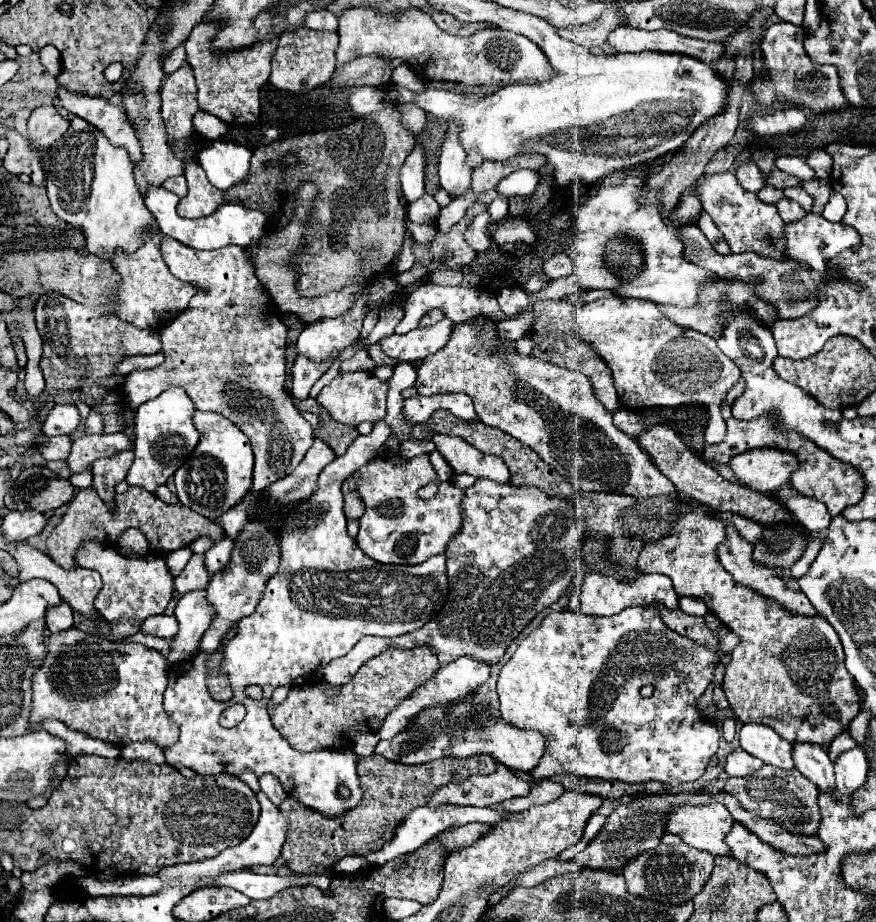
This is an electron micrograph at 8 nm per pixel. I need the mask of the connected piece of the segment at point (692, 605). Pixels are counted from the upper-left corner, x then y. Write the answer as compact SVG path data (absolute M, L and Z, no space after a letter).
M680 597L680 609L690 615L706 615L708 613L702 599L690 599L690 597Z

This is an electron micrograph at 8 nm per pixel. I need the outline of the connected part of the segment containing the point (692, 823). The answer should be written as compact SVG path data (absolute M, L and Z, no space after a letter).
M682 803L682 805L668 811L664 831L672 833L672 835L678 835L686 845L696 847L700 851L708 851L712 855L728 855L724 837L726 837L726 831L730 831L732 823L734 823L734 819L730 817L728 809L722 803L710 803L710 805Z

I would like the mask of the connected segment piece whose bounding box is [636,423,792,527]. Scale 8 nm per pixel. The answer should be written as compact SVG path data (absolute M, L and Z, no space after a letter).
M656 423L652 427L648 427L642 435L636 437L640 449L644 449L654 465L658 467L658 471L668 477L680 491L680 495L686 495L688 499L694 499L702 505L714 507L714 511L730 511L730 513L738 513L746 519L752 519L760 525L778 525L778 523L788 523L792 521L790 515L786 515L786 511L782 507L778 507L778 503L774 503L772 497L762 495L762 493L754 493L754 491L746 491L746 487L738 487L738 483L730 483L724 477L718 475L718 471L710 465L706 465L696 453L692 453L692 449L688 449L682 439L668 427L662 423Z

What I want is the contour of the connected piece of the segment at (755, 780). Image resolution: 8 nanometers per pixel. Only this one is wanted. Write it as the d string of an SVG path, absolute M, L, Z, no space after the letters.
M764 767L748 777L728 779L724 791L740 801L740 805L758 819L776 821L782 829L798 835L816 835L820 827L820 807L818 807L818 787L808 781L798 769L782 771L774 767Z

